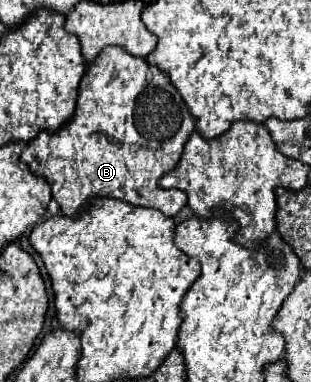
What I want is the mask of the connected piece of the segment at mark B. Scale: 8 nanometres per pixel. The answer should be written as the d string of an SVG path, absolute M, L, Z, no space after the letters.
M105 47L81 79L73 119L57 133L41 133L37 139L29 141L21 153L21 161L29 165L31 173L43 177L51 185L53 199L67 217L81 215L93 197L117 197L131 205L153 207L167 217L175 217L187 205L187 195L173 189L161 189L157 183L165 173L177 167L183 147L193 131L195 123L187 105L157 67L149 65L141 57L129 55L121 47Z

